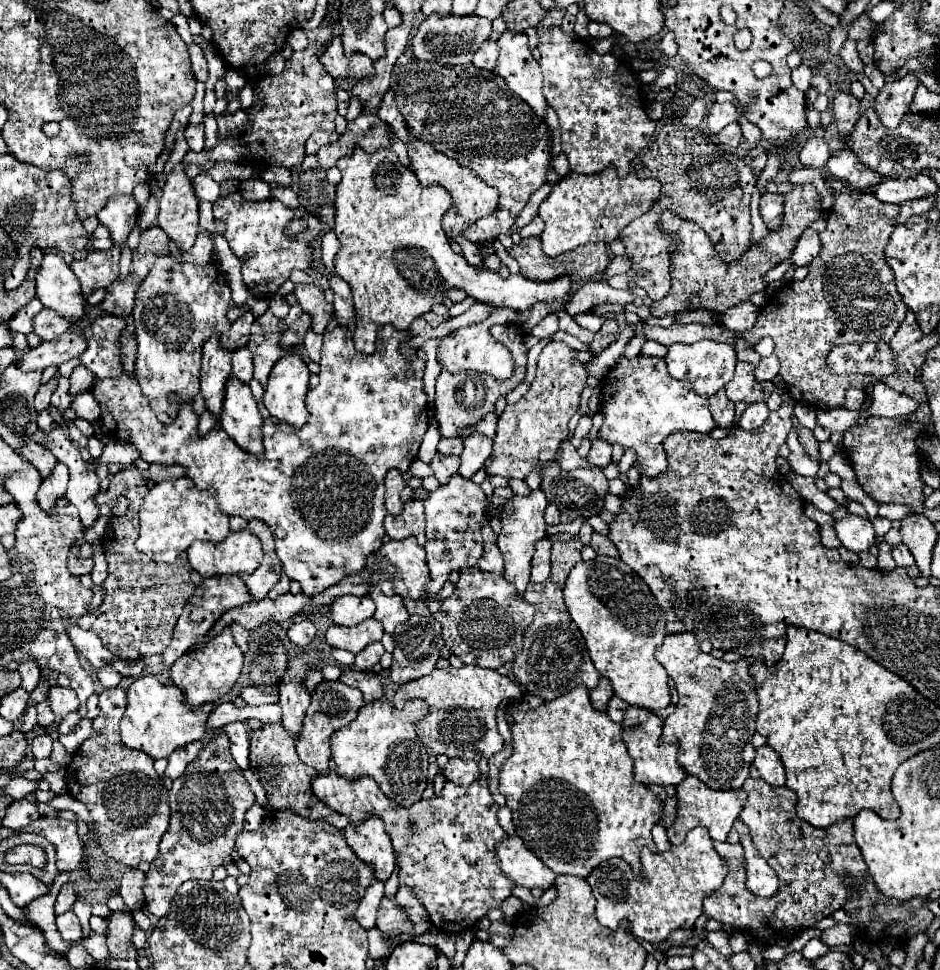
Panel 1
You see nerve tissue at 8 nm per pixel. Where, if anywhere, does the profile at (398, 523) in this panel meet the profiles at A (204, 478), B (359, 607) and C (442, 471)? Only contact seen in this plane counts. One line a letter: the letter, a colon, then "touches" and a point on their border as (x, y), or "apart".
A: touches (383, 523)
B: apart
C: apart

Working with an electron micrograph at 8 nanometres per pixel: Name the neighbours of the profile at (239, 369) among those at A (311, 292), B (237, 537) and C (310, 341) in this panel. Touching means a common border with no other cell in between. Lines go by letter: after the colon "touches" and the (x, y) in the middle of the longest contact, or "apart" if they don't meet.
A: apart
B: apart
C: apart

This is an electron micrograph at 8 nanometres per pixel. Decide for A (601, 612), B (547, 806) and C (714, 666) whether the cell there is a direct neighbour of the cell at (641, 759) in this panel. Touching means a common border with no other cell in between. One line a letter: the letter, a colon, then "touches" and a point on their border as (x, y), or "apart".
A: touches (640, 706)
B: touches (630, 757)
C: touches (678, 748)

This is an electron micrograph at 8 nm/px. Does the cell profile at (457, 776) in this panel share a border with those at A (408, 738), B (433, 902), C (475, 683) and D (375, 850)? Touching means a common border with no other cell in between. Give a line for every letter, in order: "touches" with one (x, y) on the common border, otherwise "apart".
A: apart
B: touches (462, 784)
C: touches (464, 759)
D: apart

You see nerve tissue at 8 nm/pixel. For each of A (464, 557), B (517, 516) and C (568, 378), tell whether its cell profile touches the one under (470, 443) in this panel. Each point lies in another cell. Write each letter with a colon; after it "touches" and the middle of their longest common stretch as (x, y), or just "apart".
A: touches (463, 476)
B: apart
C: touches (492, 448)

